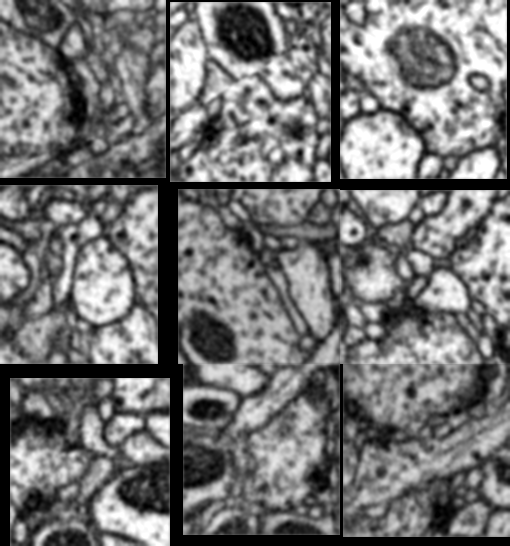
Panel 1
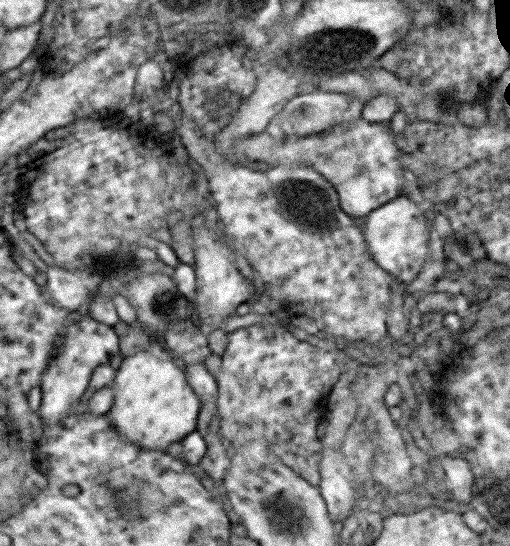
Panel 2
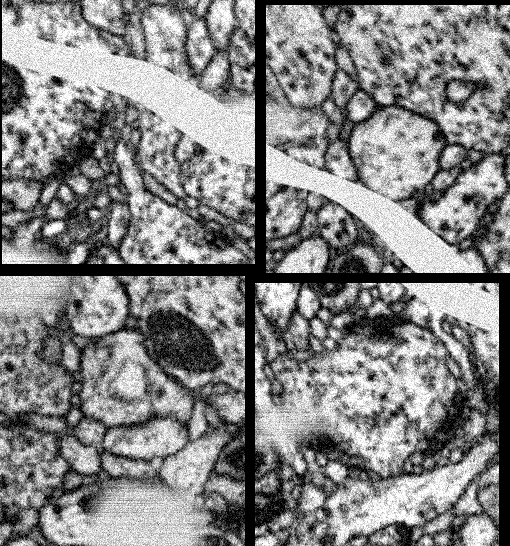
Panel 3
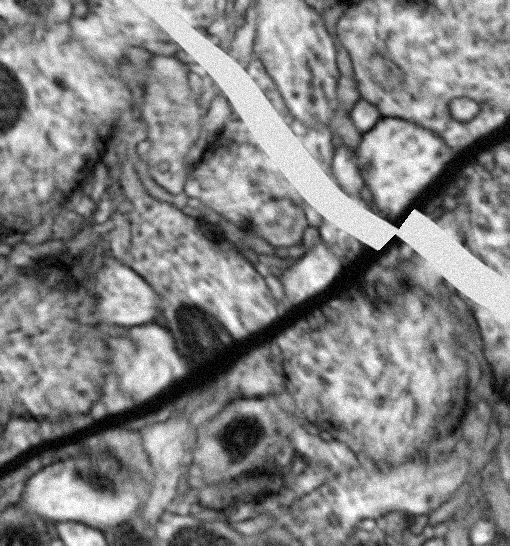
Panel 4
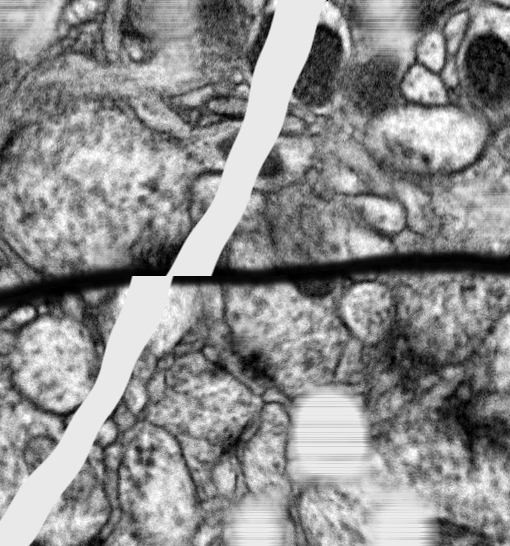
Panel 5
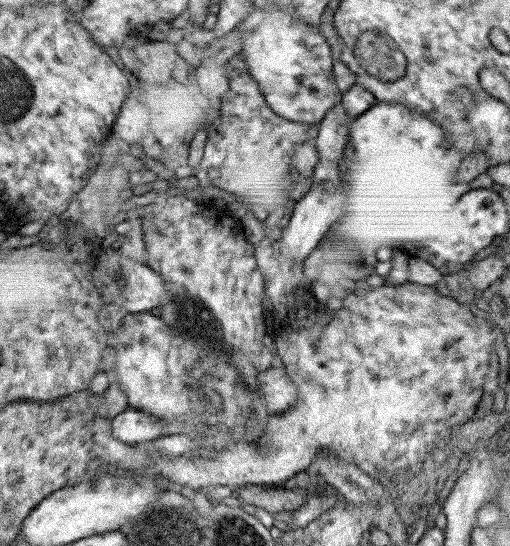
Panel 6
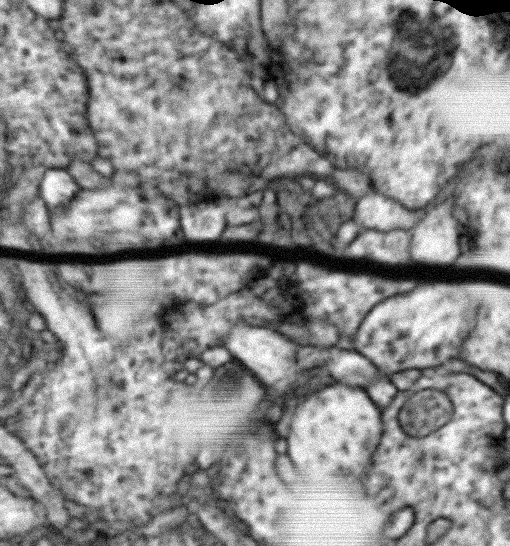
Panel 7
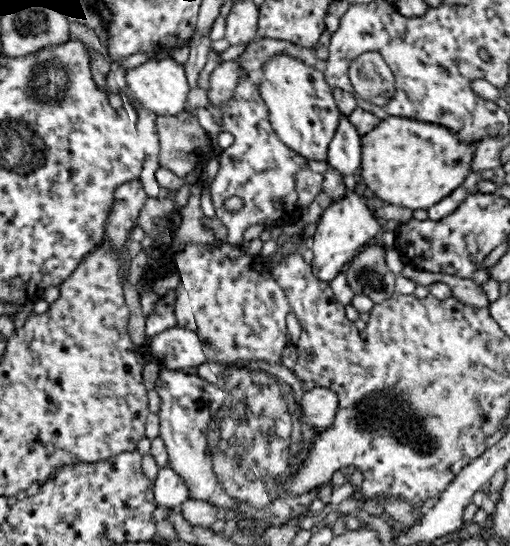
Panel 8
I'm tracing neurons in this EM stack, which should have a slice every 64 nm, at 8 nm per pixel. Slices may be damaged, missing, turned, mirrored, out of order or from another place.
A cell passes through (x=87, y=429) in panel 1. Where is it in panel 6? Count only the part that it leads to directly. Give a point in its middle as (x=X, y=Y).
(x=133, y=458)

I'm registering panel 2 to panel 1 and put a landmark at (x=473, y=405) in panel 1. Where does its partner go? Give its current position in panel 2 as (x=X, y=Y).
(x=29, y=163)

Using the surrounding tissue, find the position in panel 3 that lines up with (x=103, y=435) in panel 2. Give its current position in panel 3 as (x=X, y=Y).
(x=448, y=129)

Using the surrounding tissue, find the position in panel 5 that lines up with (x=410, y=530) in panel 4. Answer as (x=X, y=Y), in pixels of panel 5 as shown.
(x=93, y=39)

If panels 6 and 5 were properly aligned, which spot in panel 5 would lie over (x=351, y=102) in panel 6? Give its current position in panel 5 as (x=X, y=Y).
(x=108, y=433)

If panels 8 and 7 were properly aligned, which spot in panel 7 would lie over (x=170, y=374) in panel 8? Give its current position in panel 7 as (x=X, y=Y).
(x=177, y=216)

